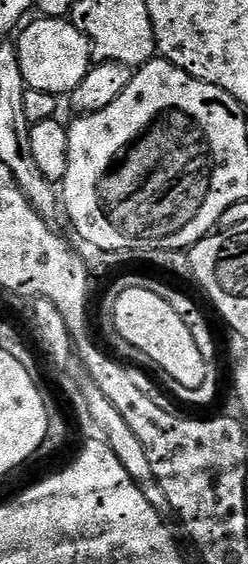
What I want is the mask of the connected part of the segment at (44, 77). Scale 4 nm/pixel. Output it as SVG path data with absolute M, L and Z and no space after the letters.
M38 16L38 19L26 31L24 30L17 35L16 45L20 72L24 72L27 87L59 96L69 95L70 91L76 88L76 84L84 80L84 76L91 68L90 41L66 18Z

